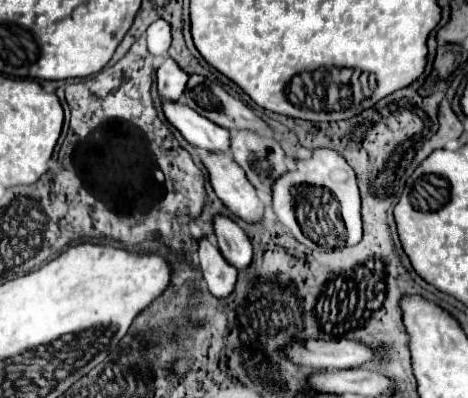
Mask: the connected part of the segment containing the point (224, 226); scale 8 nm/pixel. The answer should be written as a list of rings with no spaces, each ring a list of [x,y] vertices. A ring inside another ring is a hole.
[[[218,215],[214,219],[214,229],[218,237],[218,249],[222,257],[234,265],[238,271],[244,271],[252,263],[252,245],[246,237],[246,233],[238,227],[236,221]]]

